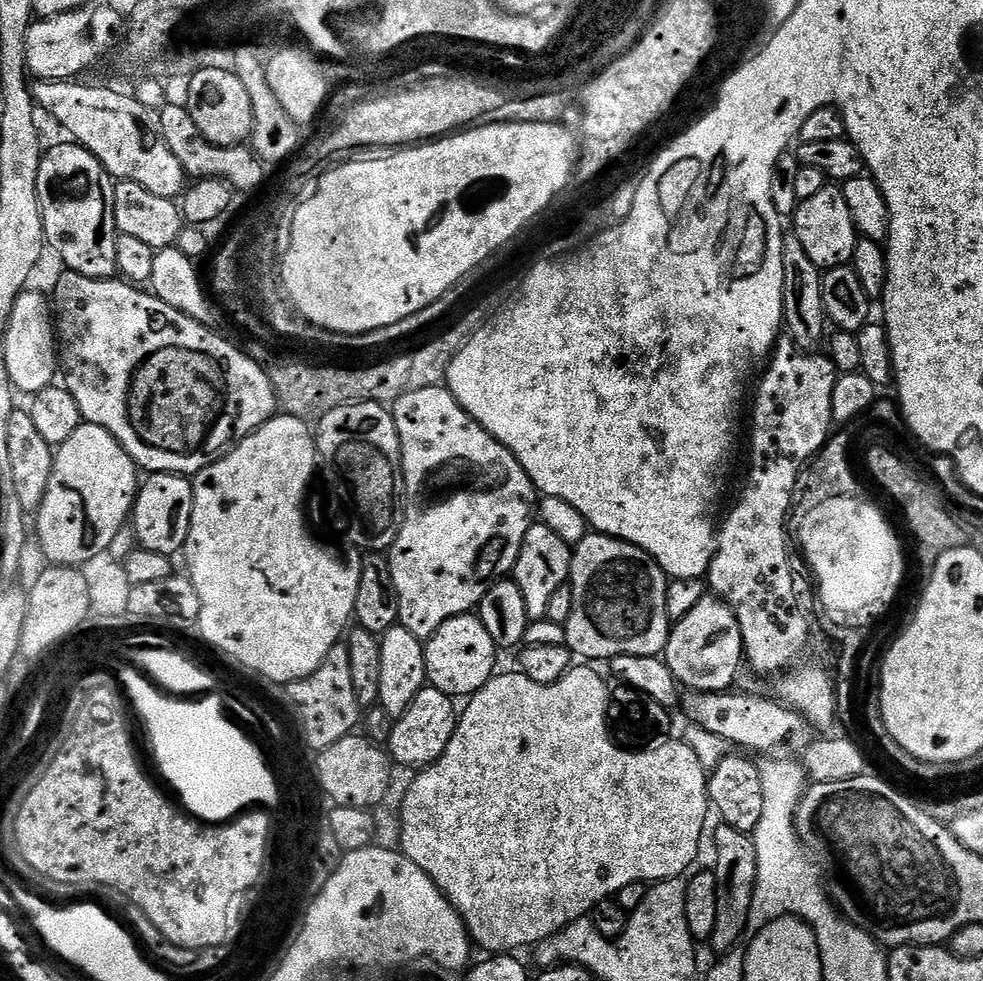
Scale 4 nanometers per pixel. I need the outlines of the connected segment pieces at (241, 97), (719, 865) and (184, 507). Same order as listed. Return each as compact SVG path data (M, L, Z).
M214 66L210 70L196 72L194 82L186 90L186 107L194 118L197 133L208 143L234 146L244 144L251 137L252 107L250 94L246 94L246 86L242 86L235 71L225 68Z
M721 823L719 827L716 832L716 865L714 865L718 882L718 914L710 937L710 945L712 944L713 950L720 952L719 954L727 954L735 948L748 925L758 874L758 854L756 841L751 835L734 830L725 823Z
M157 472L147 477L148 481L139 485L136 502L132 506L130 527L136 534L136 543L154 554L175 557L183 549L190 534L190 514L194 514L194 494L192 480L170 472Z

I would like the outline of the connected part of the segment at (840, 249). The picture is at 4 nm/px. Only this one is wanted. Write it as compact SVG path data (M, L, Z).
M828 182L822 190L818 190L818 194L814 194L814 198L799 201L790 224L796 227L793 228L794 235L802 250L806 250L806 258L810 258L816 268L827 270L851 265L858 233L854 218L850 218L850 206L846 206L843 187Z

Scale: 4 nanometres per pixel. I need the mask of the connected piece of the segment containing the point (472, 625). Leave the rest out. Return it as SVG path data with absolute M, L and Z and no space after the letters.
M465 614L450 618L442 622L442 626L438 626L435 634L424 644L427 683L447 696L471 698L488 684L497 671L496 655L498 649L494 638L490 638L490 630L482 626L479 615Z

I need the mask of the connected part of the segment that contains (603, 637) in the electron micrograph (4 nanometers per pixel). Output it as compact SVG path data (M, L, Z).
M589 534L582 538L580 544L575 545L572 553L572 574L570 583L572 585L572 609L568 623L564 625L564 639L573 657L582 659L584 662L596 662L592 660L604 660L610 662L616 656L660 656L664 647L668 644L668 634L670 631L670 621L666 614L666 590L668 589L669 577L664 575L664 571L656 565L648 553L638 546L628 544L624 540L619 540L607 534Z

